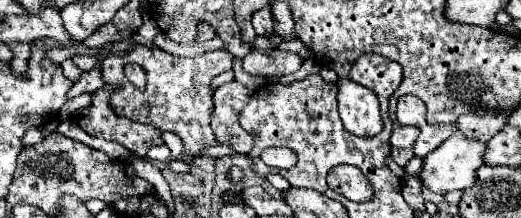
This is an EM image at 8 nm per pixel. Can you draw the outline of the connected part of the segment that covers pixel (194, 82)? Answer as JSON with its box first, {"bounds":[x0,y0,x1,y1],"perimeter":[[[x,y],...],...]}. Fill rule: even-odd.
{"bounds":[101,46,235,154],"perimeter":[[[135,46],[123,58],[103,60],[101,72],[103,72],[103,78],[107,80],[105,86],[111,88],[109,106],[115,110],[115,114],[121,114],[121,116],[131,118],[141,124],[155,126],[159,130],[175,132],[183,138],[185,150],[195,154],[207,146],[217,144],[211,124],[209,124],[211,112],[213,112],[211,80],[217,74],[231,70],[233,62],[235,62],[233,56],[229,56],[227,52],[221,52],[221,50],[205,52],[203,56],[197,56],[197,58],[179,58],[179,56],[167,54],[159,48]],[[127,62],[137,62],[145,68],[145,72],[149,76],[149,84],[147,84],[145,92],[133,88],[133,84],[123,76],[123,66]]]}

